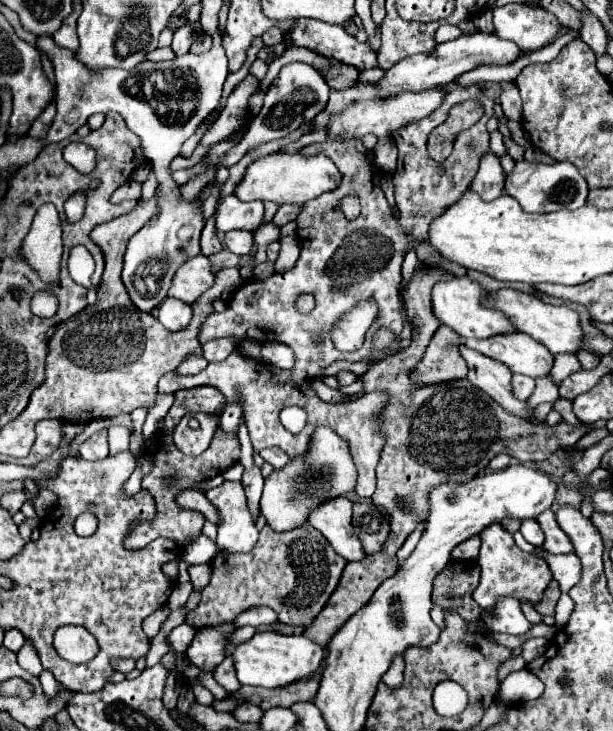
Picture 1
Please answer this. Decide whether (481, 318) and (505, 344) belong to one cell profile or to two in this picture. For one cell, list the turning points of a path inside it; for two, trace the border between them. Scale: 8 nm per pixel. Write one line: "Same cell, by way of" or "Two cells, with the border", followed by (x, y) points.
Two cells, with the border (464, 342), (466, 339), (469, 338), (484, 340), (488, 337), (499, 336), (499, 334), (513, 333), (515, 332), (515, 330)

